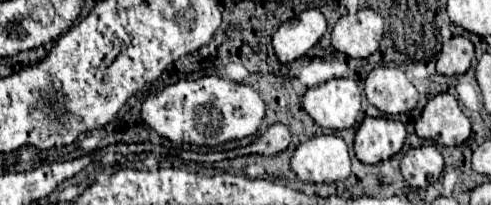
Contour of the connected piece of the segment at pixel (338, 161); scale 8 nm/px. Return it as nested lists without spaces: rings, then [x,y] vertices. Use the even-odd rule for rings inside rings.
[[[319,135],[303,141],[293,157],[291,169],[301,181],[339,183],[351,175],[347,143],[337,135]]]

